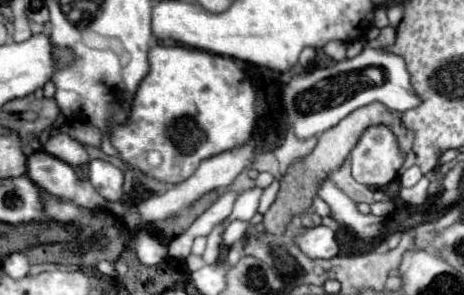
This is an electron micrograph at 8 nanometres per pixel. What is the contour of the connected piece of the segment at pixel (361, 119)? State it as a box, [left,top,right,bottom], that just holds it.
[264,103,414,233]

